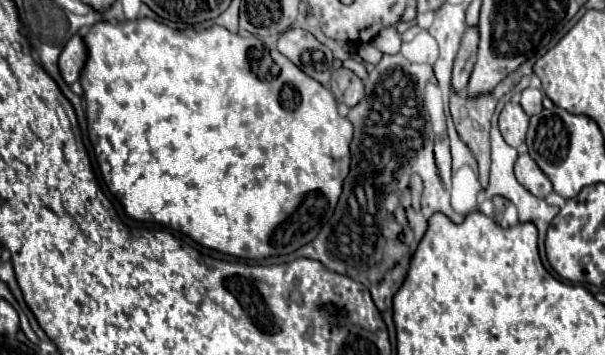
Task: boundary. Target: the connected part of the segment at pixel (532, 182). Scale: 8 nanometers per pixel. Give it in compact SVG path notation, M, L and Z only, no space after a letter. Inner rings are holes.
M519 154L519 158L515 160L515 176L531 194L539 198L545 198L553 192L549 178L541 172L541 168L533 162L529 154Z

